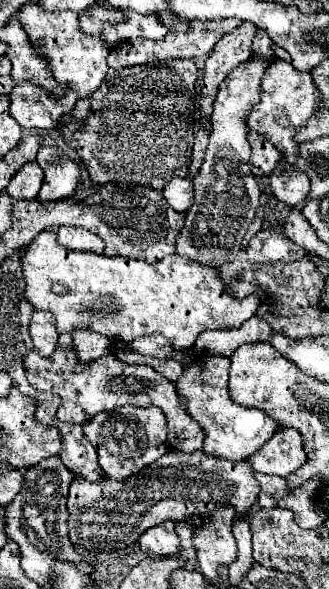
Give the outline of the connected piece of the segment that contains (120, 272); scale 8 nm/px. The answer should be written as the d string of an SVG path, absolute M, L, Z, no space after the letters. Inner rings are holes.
M42 231L38 233L30 245L24 247L24 255L20 259L22 273L26 281L24 299L36 309L36 311L52 311L56 317L56 329L58 333L72 335L76 329L90 329L100 335L120 339L120 341L134 341L144 335L160 333L164 335L170 345L176 351L190 349L198 335L206 329L236 329L244 321L248 321L260 303L262 293L252 293L244 301L232 299L226 295L224 285L220 281L220 275L214 267L204 267L198 261L180 257L180 255L168 255L156 265L148 265L146 261L132 261L126 257L106 257L106 255L94 255L84 251L72 251L62 245L58 245L54 233Z

